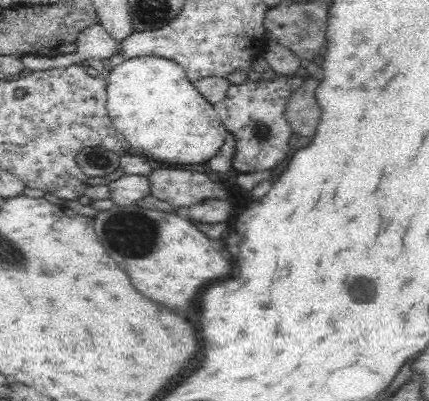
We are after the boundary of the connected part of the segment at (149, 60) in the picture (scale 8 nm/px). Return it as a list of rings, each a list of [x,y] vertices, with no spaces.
[[[154,56],[132,58],[114,67],[105,76],[109,118],[136,155],[166,164],[205,164],[220,153],[228,131],[218,119],[213,105],[198,92],[175,62]]]

